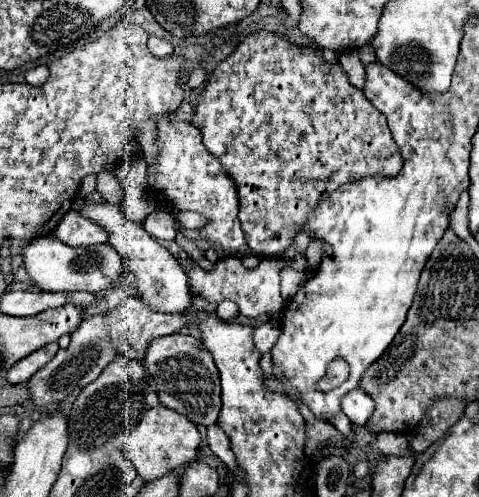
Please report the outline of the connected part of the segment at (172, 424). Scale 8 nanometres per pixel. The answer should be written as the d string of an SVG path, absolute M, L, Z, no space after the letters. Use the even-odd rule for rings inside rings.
M159 405L149 409L139 421L139 425L131 431L129 439L125 441L125 453L131 459L137 475L143 481L153 481L171 471L183 469L187 463L191 463L197 457L199 445L201 445L201 435L197 427L181 413L175 413Z

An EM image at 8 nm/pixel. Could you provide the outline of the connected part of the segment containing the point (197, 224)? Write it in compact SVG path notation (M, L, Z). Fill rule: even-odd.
M183 211L178 218L180 227L190 230L199 229L208 223L208 218L197 212Z

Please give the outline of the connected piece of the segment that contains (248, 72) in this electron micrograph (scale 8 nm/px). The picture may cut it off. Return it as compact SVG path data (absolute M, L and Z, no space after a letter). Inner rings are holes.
M269 31L247 35L237 49L217 65L199 95L193 125L201 131L203 145L221 161L223 169L235 181L245 241L253 253L263 257L293 245L299 225L305 221L303 217L307 217L327 193L365 175L383 173L393 177L403 165L387 119L367 101L361 89L347 81L341 65L325 63L317 47L301 49L289 39Z

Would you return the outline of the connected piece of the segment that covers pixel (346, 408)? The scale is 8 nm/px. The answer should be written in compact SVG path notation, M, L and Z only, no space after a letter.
M353 389L351 393L347 393L341 401L341 409L343 413L349 417L349 421L353 425L365 425L367 419L371 417L373 409L375 409L375 403L373 399L363 393L361 389Z

